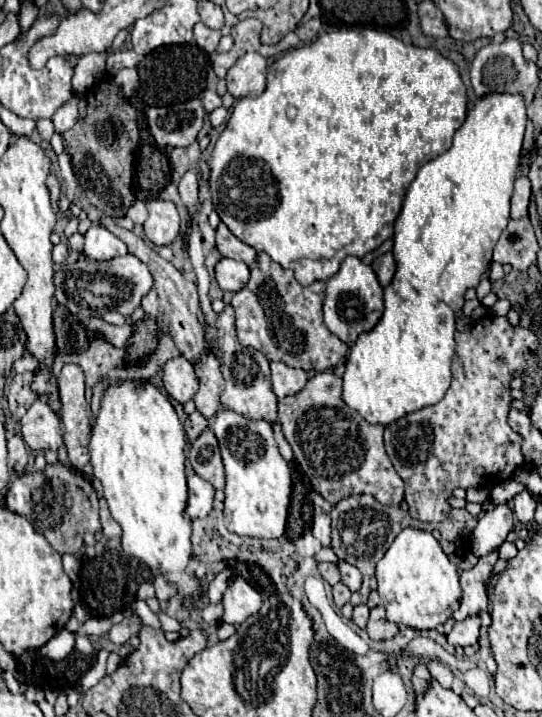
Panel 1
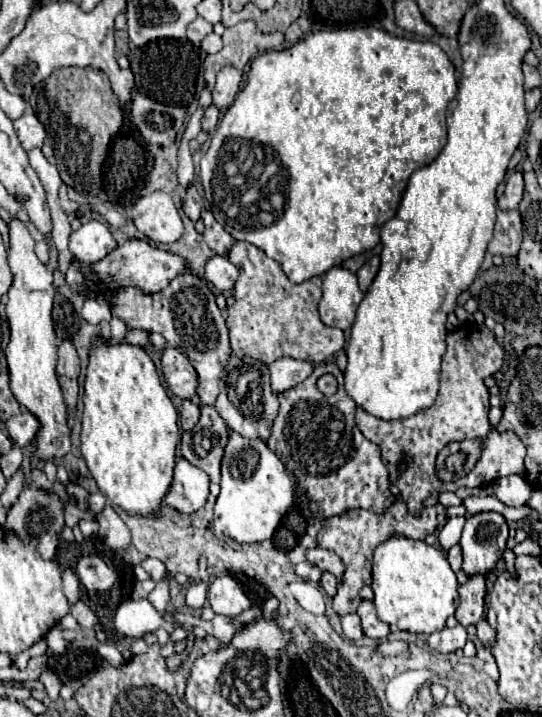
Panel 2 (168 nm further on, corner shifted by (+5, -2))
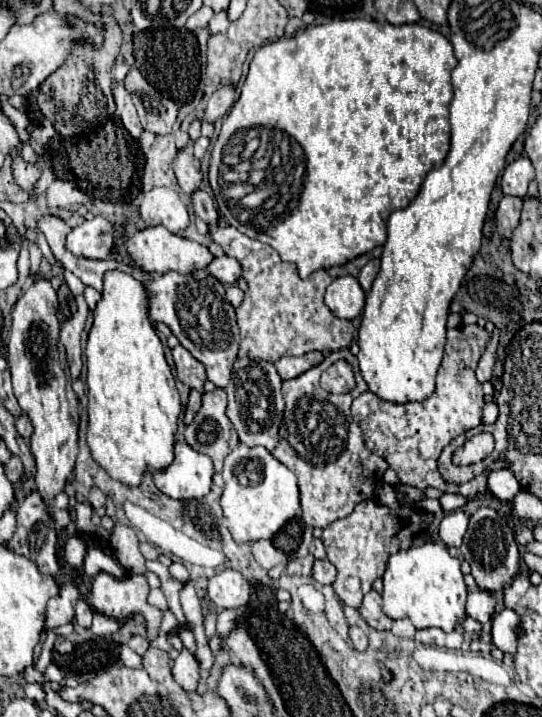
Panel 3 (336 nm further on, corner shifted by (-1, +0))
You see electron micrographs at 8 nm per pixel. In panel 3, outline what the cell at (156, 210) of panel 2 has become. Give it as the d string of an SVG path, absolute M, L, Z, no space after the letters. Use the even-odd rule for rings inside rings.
M154 187L142 195L140 215L148 227L164 225L172 233L188 227L188 211L178 193L168 187Z

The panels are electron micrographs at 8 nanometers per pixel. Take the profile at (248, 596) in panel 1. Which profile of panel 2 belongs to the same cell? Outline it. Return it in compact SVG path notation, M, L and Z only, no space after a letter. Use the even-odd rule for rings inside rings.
M218 577L208 587L208 603L216 615L236 617L250 607L250 599L244 595L240 585L230 577Z

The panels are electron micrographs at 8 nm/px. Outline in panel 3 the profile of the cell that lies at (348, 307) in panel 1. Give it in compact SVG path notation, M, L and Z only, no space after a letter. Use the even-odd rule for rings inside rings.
M350 275L334 279L326 287L326 307L340 319L354 319L364 309L364 289Z

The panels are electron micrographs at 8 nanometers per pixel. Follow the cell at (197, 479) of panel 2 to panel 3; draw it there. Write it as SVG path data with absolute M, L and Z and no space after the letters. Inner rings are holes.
M176 441L174 461L166 469L158 469L158 473L152 473L156 487L162 493L170 495L172 499L202 499L210 491L212 475L214 475L214 467L210 457L206 457L206 453L194 451L186 441Z

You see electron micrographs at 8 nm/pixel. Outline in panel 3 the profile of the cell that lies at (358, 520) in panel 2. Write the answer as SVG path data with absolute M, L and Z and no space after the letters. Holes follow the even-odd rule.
M374 499L362 501L354 507L354 511L330 523L322 533L322 543L328 555L328 561L336 567L338 575L332 583L336 595L350 607L358 609L362 597L372 589L372 583L384 575L386 561L398 549L408 549L412 539L420 535L432 523L432 515L426 511L418 511L414 507L400 505L398 509L390 509Z

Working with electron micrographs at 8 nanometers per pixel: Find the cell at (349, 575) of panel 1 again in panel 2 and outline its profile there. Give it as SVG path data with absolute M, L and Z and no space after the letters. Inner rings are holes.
M322 547L308 549L306 551L306 559L310 563L318 565L322 571L332 573L338 581L344 577L344 563L342 563L342 559L334 551L328 551L328 549L322 549Z

